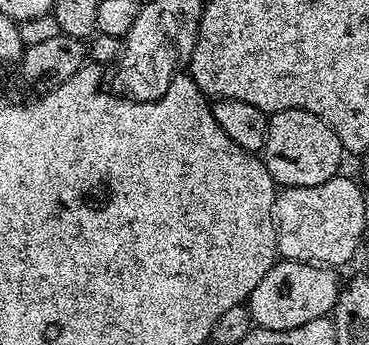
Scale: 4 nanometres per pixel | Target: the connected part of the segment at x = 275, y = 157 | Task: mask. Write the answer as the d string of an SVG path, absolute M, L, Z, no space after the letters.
M293 108L280 110L270 116L264 159L275 185L282 188L320 186L320 182L328 182L333 176L339 175L342 156L344 149L340 138L336 138L330 125L316 114Z

